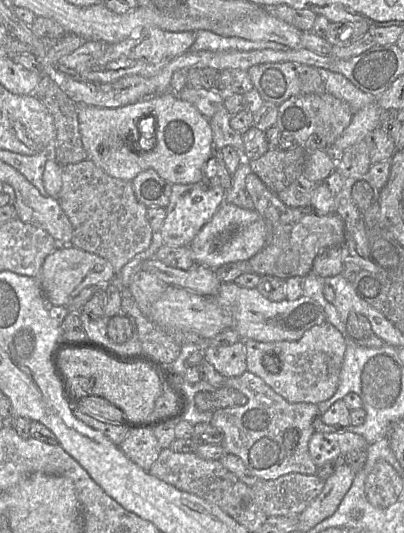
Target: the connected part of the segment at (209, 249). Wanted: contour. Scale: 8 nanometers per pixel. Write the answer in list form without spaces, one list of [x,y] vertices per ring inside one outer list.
[[[224,202],[211,220],[194,237],[189,248],[196,265],[216,270],[225,264],[248,261],[264,248],[267,240],[267,224],[256,210],[243,209]]]

